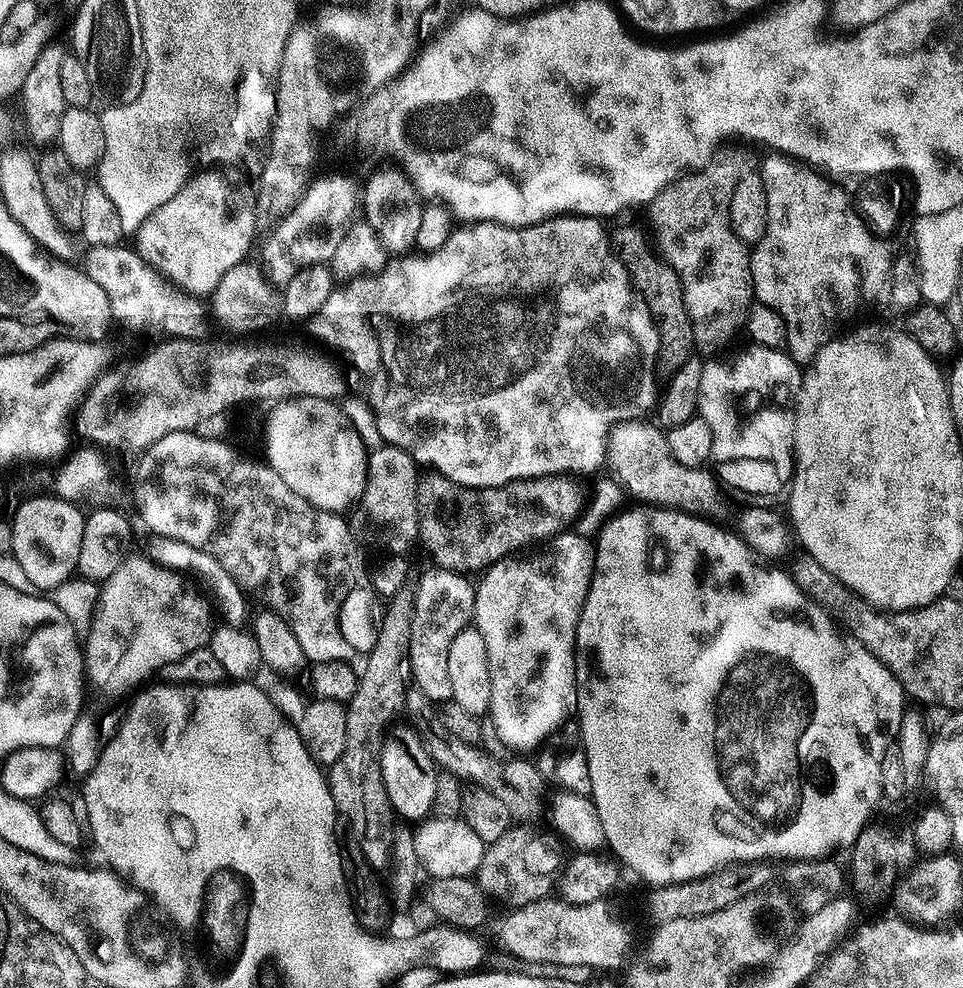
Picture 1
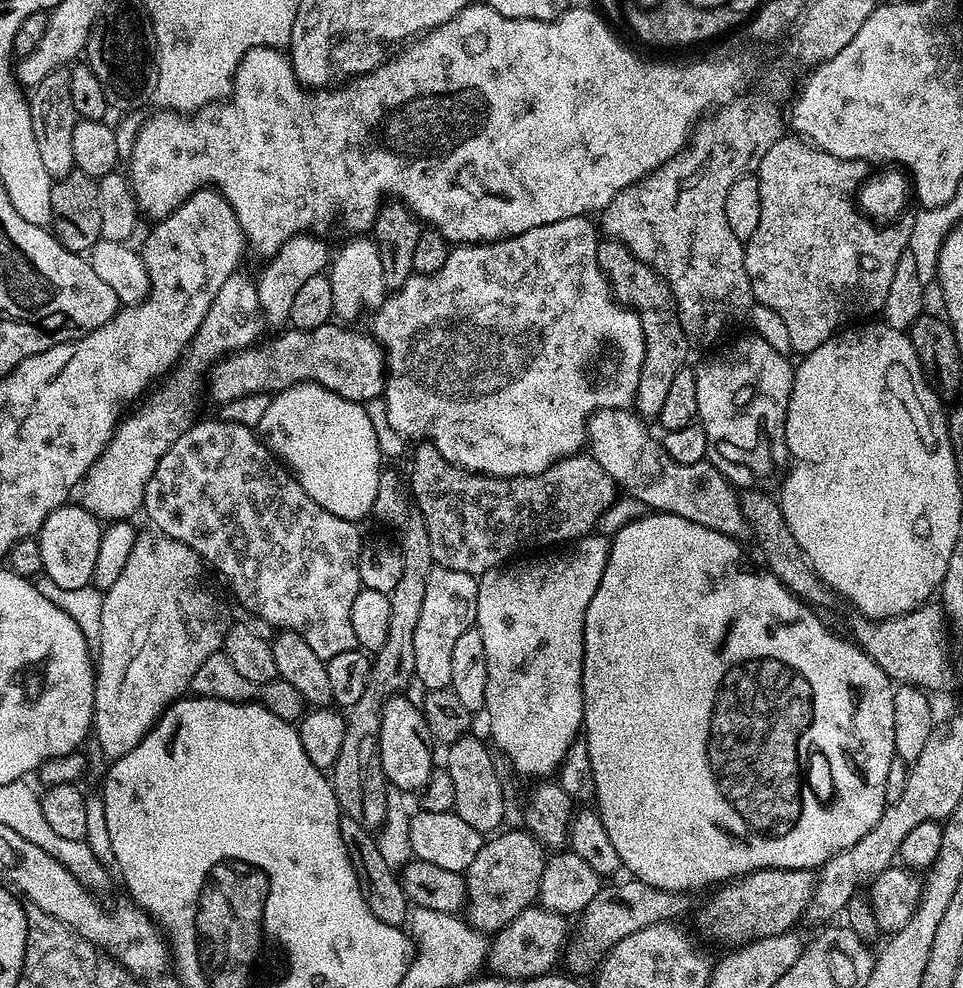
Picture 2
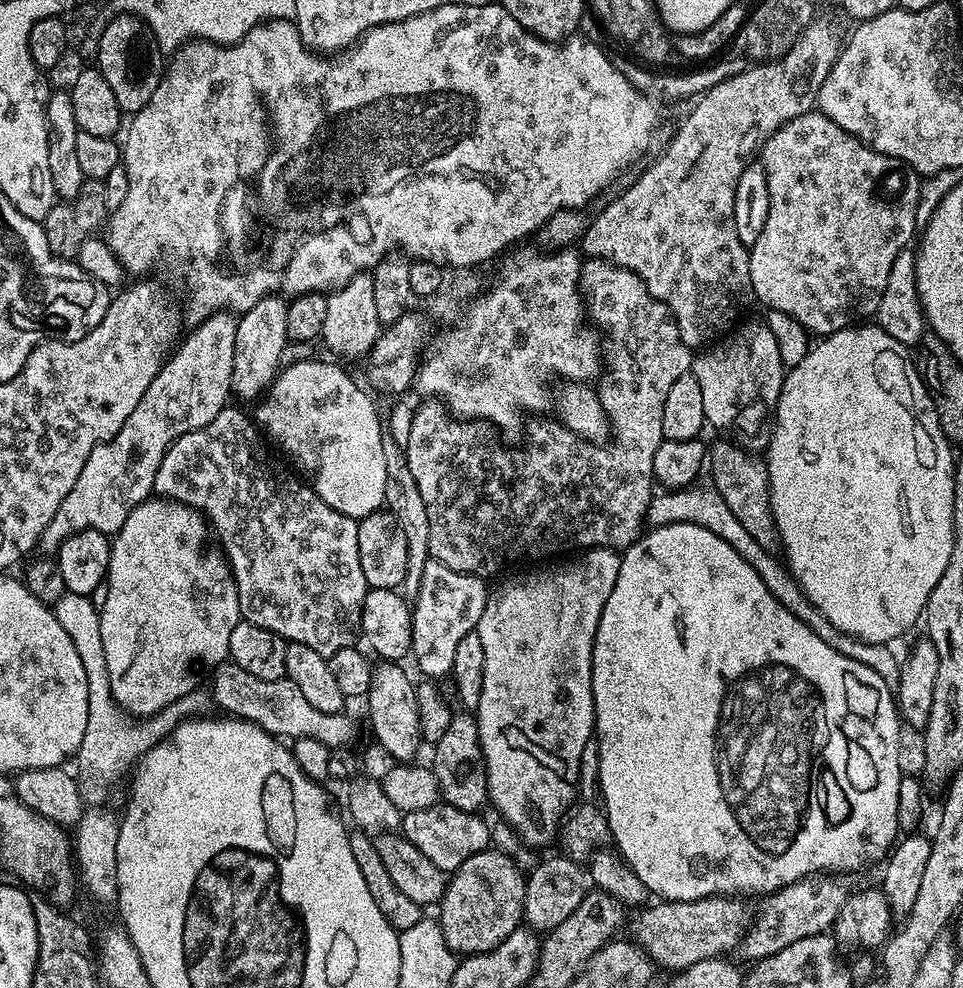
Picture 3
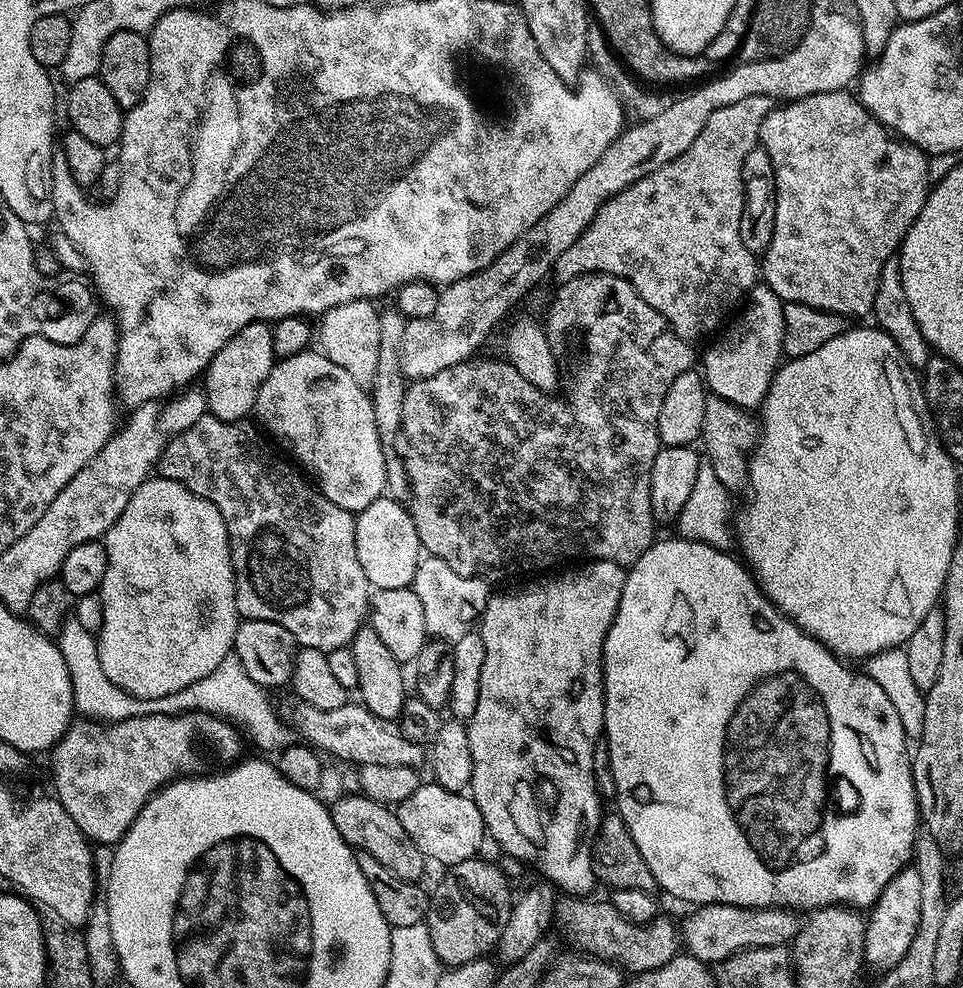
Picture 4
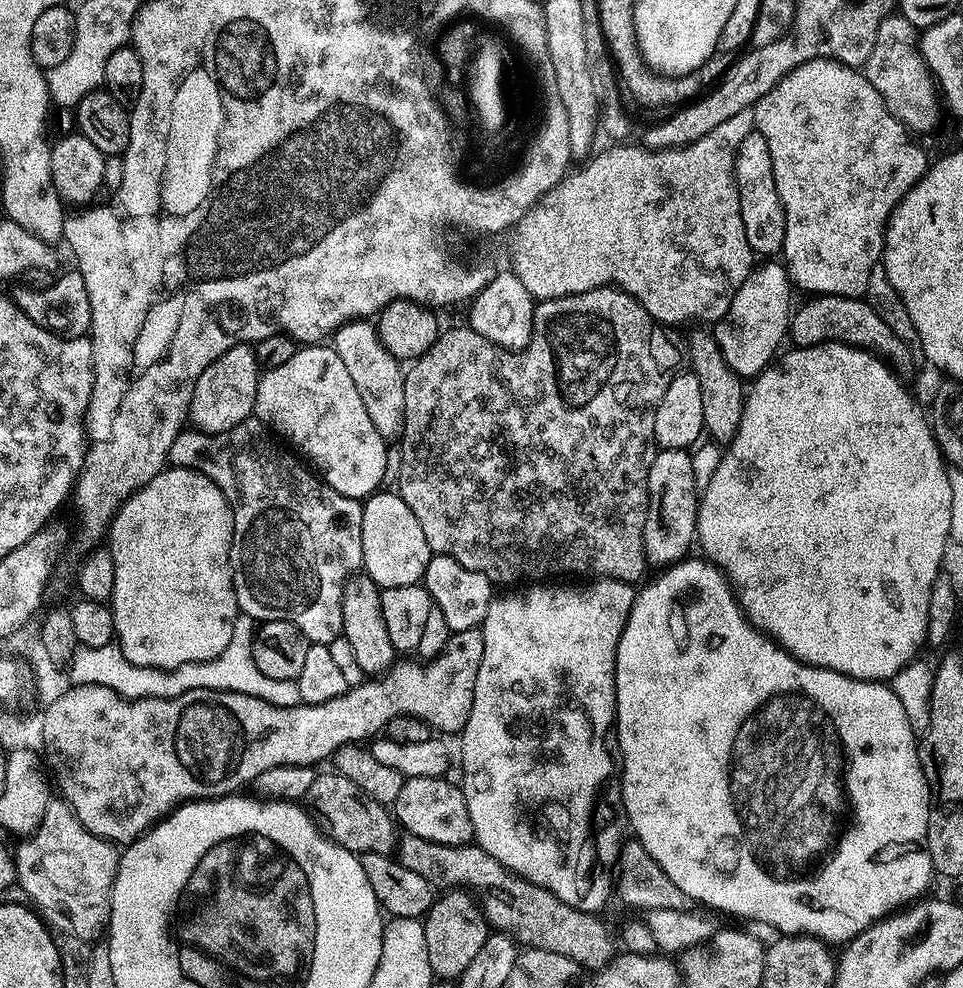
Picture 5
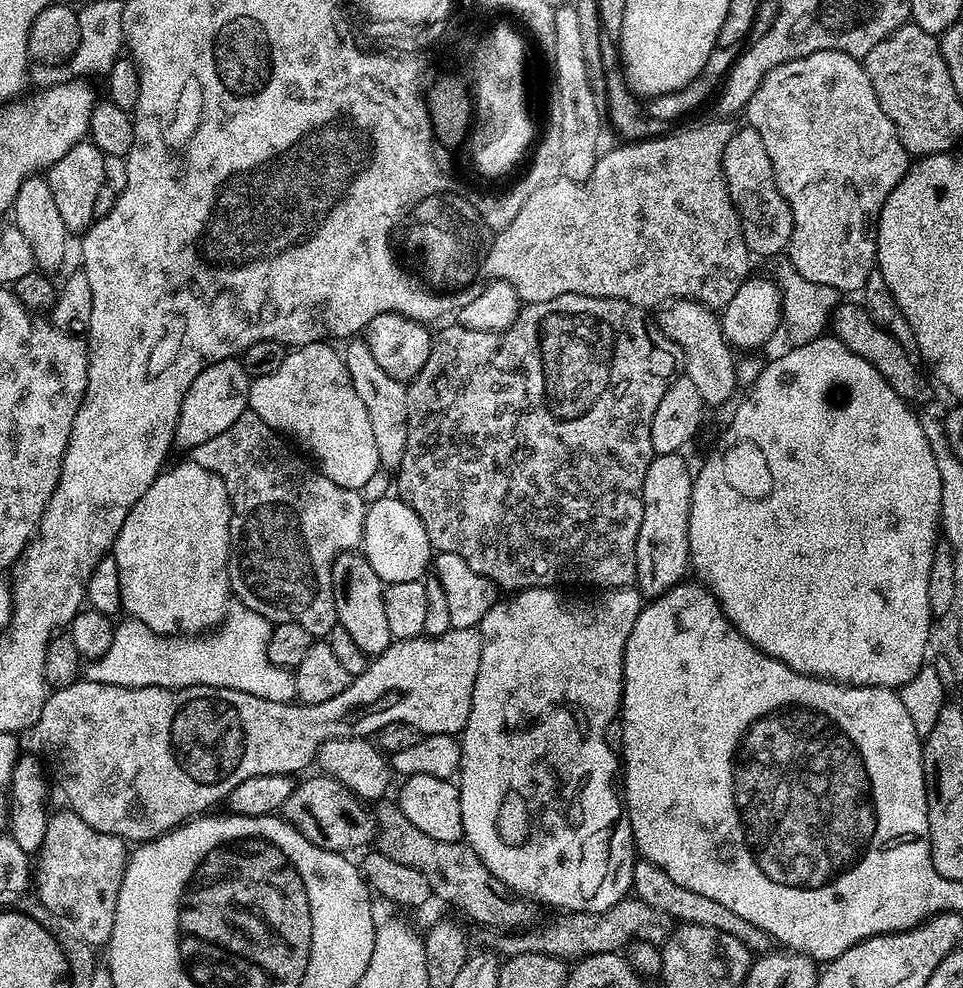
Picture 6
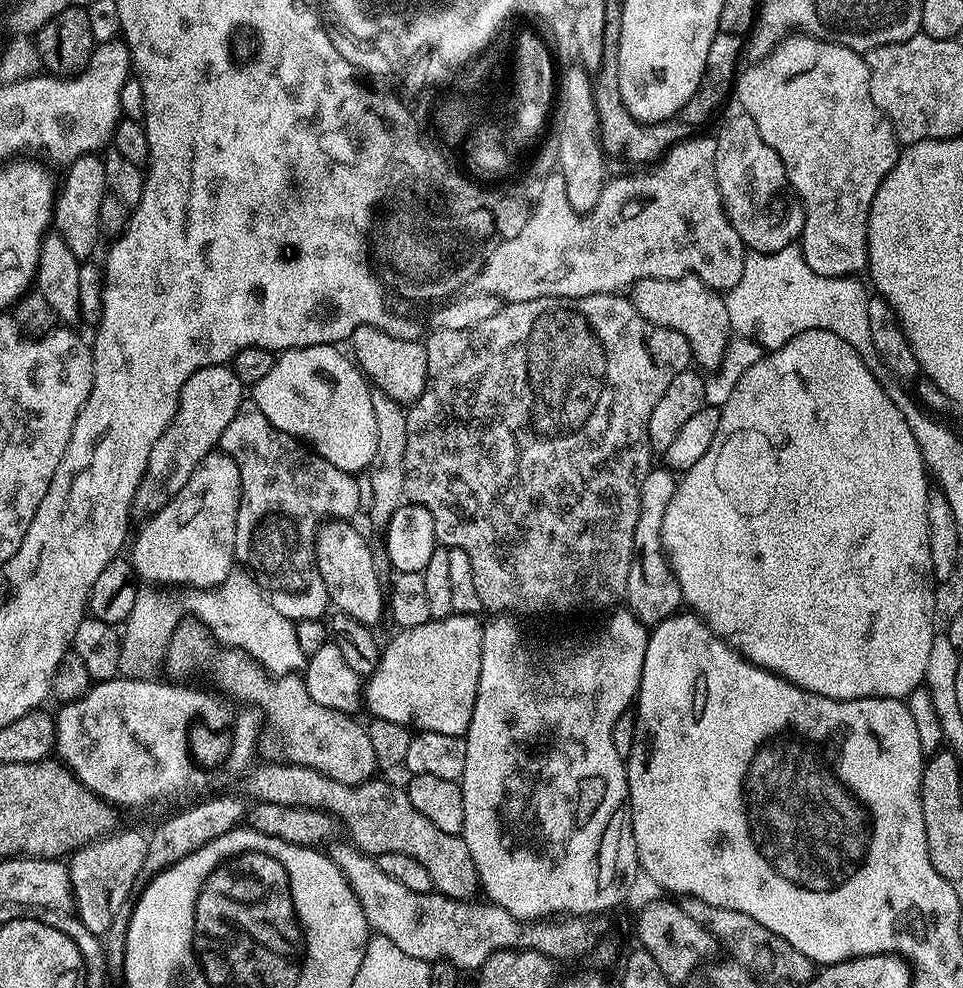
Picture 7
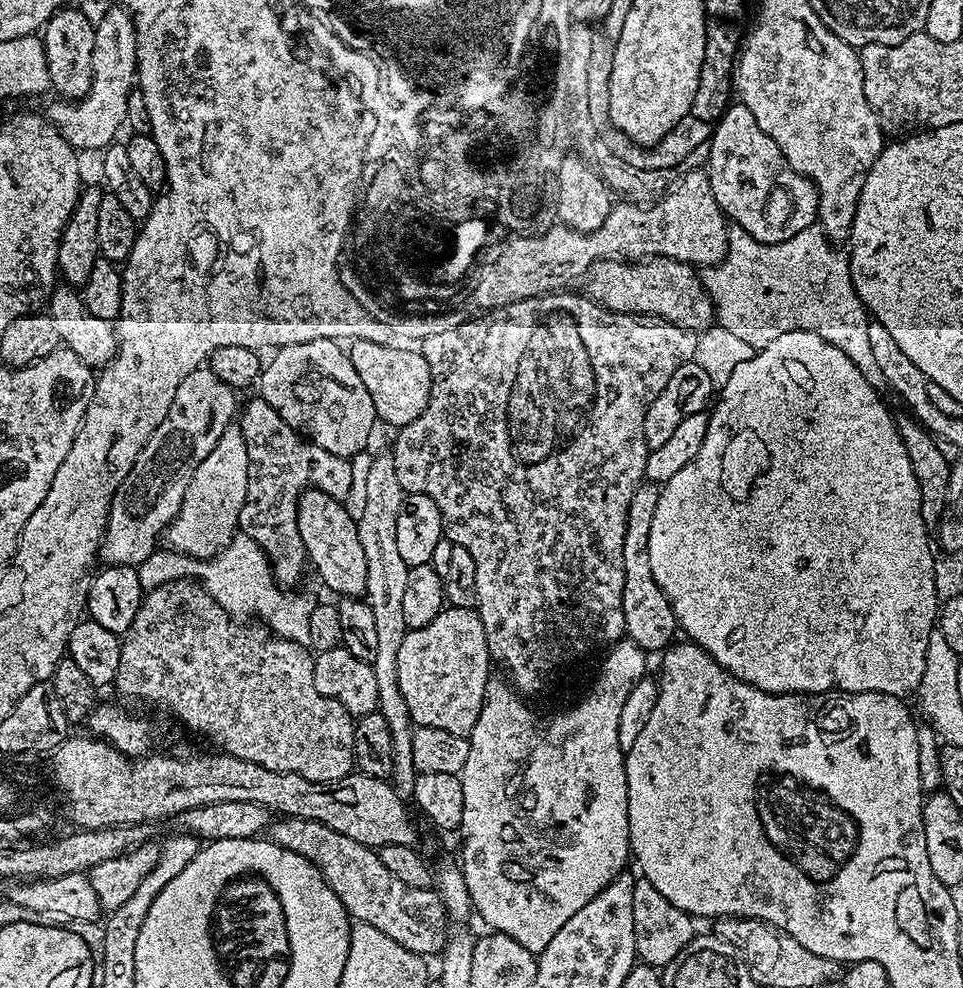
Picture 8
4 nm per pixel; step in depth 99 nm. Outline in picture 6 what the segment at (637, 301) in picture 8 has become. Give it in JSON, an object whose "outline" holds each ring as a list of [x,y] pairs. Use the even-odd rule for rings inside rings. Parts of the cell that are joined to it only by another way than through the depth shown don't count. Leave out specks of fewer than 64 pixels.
{"outline":[[[674,300],[659,309],[658,327],[664,335],[678,345],[684,355],[683,375],[698,386],[705,405],[724,404],[738,391],[736,381],[737,353],[724,336],[720,317],[713,309],[697,300]],[[736,355],[736,356],[735,356]]]}

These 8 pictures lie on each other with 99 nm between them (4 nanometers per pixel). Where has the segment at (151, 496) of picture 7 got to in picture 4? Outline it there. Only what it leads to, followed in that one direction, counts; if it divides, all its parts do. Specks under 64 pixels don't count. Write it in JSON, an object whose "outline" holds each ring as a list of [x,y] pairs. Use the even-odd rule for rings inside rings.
{"outline":[[[259,320],[250,326],[242,326],[216,357],[208,363],[208,370],[202,378],[202,391],[208,398],[208,412],[219,420],[244,420],[253,415],[262,382],[270,374],[278,357],[274,350],[271,327]]]}

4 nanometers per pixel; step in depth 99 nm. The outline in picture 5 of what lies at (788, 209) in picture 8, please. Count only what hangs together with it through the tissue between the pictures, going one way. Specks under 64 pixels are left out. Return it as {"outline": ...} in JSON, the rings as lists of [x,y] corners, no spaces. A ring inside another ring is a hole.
{"outline":[[[754,130],[750,134],[746,134],[742,146],[738,146],[734,174],[738,186],[738,202],[742,206],[742,226],[746,226],[746,242],[750,242],[752,251],[757,257],[775,257],[784,247],[786,214],[782,202],[778,198],[778,186],[774,182],[774,162],[770,162],[770,146],[766,146],[766,138],[762,138],[760,132]]]}

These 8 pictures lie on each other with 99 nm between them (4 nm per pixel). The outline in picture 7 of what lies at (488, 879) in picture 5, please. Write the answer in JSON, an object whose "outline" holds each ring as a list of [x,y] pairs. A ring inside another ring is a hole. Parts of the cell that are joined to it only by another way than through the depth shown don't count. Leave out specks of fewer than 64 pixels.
{"outline":[[[268,762],[272,764],[264,764],[253,767],[251,771],[243,777],[242,789],[245,797],[251,798],[256,802],[278,802],[278,806],[302,806],[303,808],[317,808],[323,812],[328,812],[348,831],[347,839],[351,841],[355,847],[359,848],[361,852],[375,858],[382,854],[407,854],[409,858],[414,858],[414,862],[422,862],[422,867],[430,873],[430,882],[433,889],[437,892],[441,892],[443,896],[449,896],[452,900],[467,900],[471,901],[475,892],[478,892],[480,888],[480,879],[478,878],[478,870],[474,866],[474,858],[470,858],[470,846],[466,846],[463,835],[455,836],[454,834],[446,834],[444,830],[438,830],[438,826],[434,826],[434,822],[430,822],[430,818],[426,818],[423,814],[418,814],[418,810],[414,810],[414,802],[410,802],[407,791],[403,787],[395,788],[392,784],[387,784],[386,781],[380,780],[381,778],[373,778],[367,780],[365,784],[343,784],[342,782],[334,782],[334,778],[326,778],[326,774],[322,774],[318,770],[310,770],[310,766],[298,766],[297,764],[289,764],[287,762]]]}

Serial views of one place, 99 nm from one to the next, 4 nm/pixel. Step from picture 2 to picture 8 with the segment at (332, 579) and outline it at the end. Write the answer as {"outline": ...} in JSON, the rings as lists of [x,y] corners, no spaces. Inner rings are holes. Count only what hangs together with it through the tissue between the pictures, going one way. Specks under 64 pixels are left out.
{"outline":[[[262,398],[243,405],[238,416],[242,438],[246,438],[248,455],[248,489],[242,506],[239,531],[263,550],[272,565],[277,581],[296,580],[306,572],[304,543],[298,534],[298,502],[308,488],[317,488],[336,500],[347,501],[354,482],[349,457],[330,454],[293,430],[288,423]]]}

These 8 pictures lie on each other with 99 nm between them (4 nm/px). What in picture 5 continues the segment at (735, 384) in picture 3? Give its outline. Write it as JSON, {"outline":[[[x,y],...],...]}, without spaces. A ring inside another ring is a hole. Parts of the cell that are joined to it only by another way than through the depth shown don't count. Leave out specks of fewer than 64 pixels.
{"outline":[[[768,258],[757,263],[746,278],[746,282],[738,286],[738,294],[734,294],[734,302],[730,310],[714,325],[716,345],[720,347],[722,358],[731,372],[741,378],[755,378],[777,359],[781,351],[780,343],[783,340],[785,342],[789,335],[789,319],[794,311],[792,292],[794,293],[794,285],[788,278],[788,272],[784,269],[783,263],[776,258]]]}

